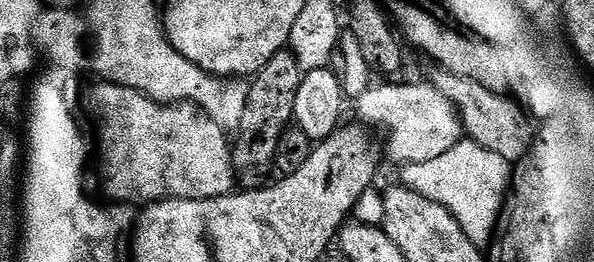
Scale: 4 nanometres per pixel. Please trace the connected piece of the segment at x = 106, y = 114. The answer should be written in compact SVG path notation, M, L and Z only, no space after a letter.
M94 82L94 87L85 95L85 111L93 122L93 131L97 134L97 147L95 143L95 159L101 162L101 187L110 195L112 202L117 205L148 205L150 203L162 203L165 199L214 199L231 195L235 190L235 172L233 169L233 152L231 139L227 132L202 109L193 103L157 103L149 99L143 93L139 93L130 87L124 87L118 83Z

